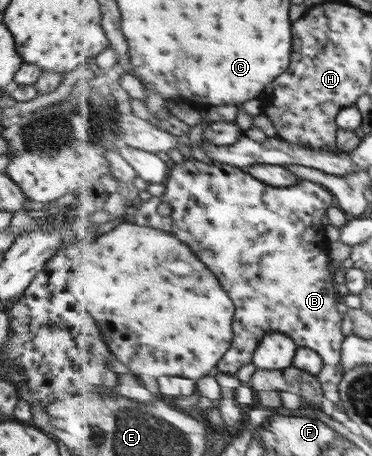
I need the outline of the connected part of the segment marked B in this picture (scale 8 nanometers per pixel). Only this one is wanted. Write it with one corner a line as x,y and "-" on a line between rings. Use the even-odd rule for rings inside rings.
185,159
183,163
175,164
170,170
167,180
165,181
165,192
159,197
151,197
148,201
142,203
141,210
137,212
137,218
135,218
135,224
139,226
151,226
151,228
159,228
159,230
165,230
165,232
171,232
175,236
179,236
179,240
191,244
191,248
195,248
195,252
199,252
199,258
215,272
215,276
219,276
219,280
223,280
223,288
227,288
227,292
231,292
231,298
237,306
236,314
234,315
235,322
235,344
231,346
231,352
227,352
227,356
223,356
223,364
219,364
219,370
224,372
223,374
237,375
242,366
251,364
254,362
254,355
259,347
259,344
263,342
265,335
269,332
281,332
290,336
290,338
302,348
311,348
311,350
317,352
321,359
323,359
324,367
321,369
319,375
316,378
321,382
325,398
332,401
334,404
341,405
342,397
339,394
339,386
343,381
344,372
342,371
343,361
343,342
345,341
345,334
343,334
343,317
341,312
337,310
337,284
333,280
334,270
329,265
329,243
330,240
326,235
326,227
323,225
323,215
327,214
327,208
333,206
333,195
328,188
324,188
323,185
317,184
315,181
302,179
297,183
297,186
291,185
285,188
275,188
273,185
265,184
262,180
257,180
252,174
245,172
242,168
236,167
231,164
223,164
212,160
211,164
200,162
196,159
-
166,202
172,208
172,213
167,216
161,216
159,214
159,206

